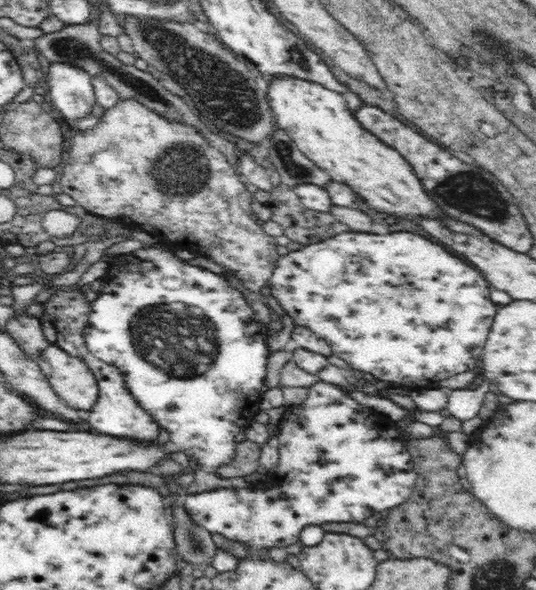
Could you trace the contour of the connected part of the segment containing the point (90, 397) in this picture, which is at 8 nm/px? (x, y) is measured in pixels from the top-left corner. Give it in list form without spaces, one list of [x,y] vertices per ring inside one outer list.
[[[55,344],[47,346],[37,362],[57,396],[61,396],[67,406],[83,414],[91,412],[99,398],[99,382],[85,362]]]

